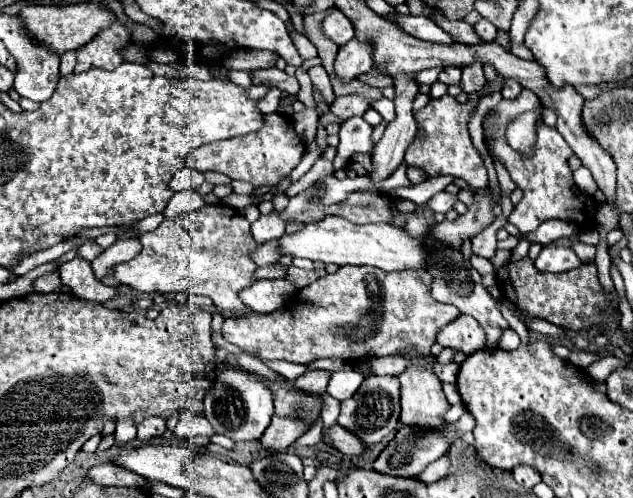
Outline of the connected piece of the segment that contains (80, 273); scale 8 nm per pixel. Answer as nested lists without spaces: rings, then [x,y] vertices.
[[[76,256],[74,260],[68,260],[60,266],[60,278],[62,284],[72,290],[74,296],[94,302],[106,302],[116,296],[116,288],[110,288],[96,280],[94,270],[88,260]]]

